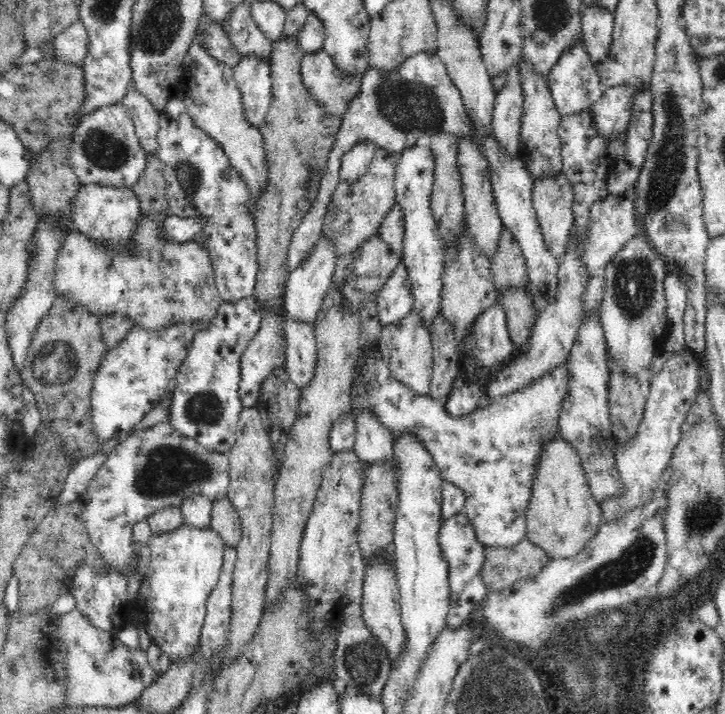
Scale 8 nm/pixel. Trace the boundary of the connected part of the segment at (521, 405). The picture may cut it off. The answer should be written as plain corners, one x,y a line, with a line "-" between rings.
373,348
372,351
365,350
362,360
358,362
358,370
351,391
352,410
374,411
378,420
392,431
394,437
404,433
412,433
420,437
422,445
426,447
427,452
430,452
435,465
438,466
443,480
454,483
465,492
464,513
474,526
477,539
486,548
506,548
522,542
522,538
526,537
525,516
529,507
534,473
538,470
538,458
542,454
543,444
559,432
561,405
569,398
570,376
566,362
563,366
550,371
550,374
538,378
537,382
531,383
527,388
461,417
450,416
444,404
436,402
429,395
419,396
408,386
398,382
377,348

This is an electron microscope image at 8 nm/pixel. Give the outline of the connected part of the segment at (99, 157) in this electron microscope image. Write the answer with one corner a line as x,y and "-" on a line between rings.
118,102
110,104
110,106
102,106
102,108
94,110
94,112
84,115
84,117
80,118
79,126
73,132
69,152
69,161
76,176
84,184
92,183
113,187
133,187
146,168
147,152
140,144
138,135
135,133
135,125
130,119
127,106

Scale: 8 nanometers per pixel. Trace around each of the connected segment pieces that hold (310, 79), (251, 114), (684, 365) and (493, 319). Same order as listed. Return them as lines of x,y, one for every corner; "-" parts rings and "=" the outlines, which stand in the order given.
323,48
317,53
304,53
300,74
308,92
338,122
344,118
355,94
360,92
361,76
343,76
=
244,55
236,66
233,66
233,77
241,92
242,106
246,121
252,126
259,126
266,120
273,99
271,81
271,63
256,55
=
684,350
675,354
663,365
662,371
654,376
646,394
643,417
636,434
629,441
618,440
616,467
622,483
621,495
599,503
604,522
614,522
634,508
642,508
652,500
654,488
669,469
675,446
681,439
681,426
686,414
694,404
699,387
699,356
693,351
=
498,303
480,315
464,349
474,357
478,367
492,371
505,368
514,358
516,349
508,333
506,313

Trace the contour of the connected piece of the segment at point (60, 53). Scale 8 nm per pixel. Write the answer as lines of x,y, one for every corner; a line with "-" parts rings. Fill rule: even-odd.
76,20
72,26
58,33
52,40
52,47
56,59
62,62
80,65
88,54
89,38
86,27

